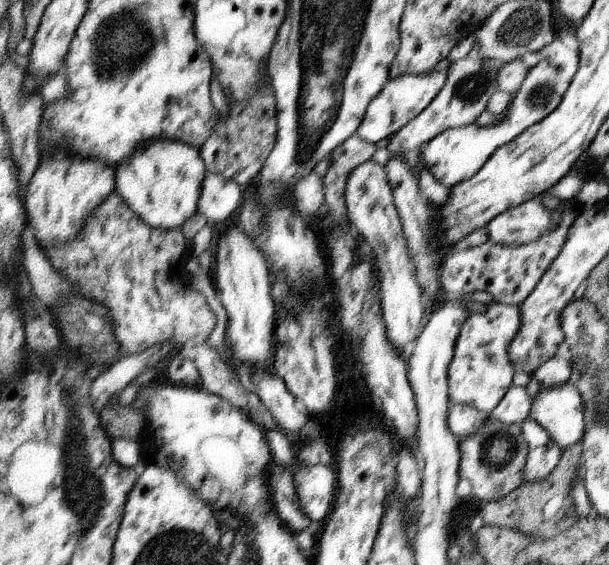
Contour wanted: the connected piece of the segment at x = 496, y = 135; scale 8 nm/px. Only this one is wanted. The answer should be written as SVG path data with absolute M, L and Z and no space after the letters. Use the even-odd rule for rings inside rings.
M563 34L546 43L542 51L547 57L527 72L521 87L496 123L487 127L478 126L476 123L454 127L435 136L430 143L423 146L421 160L440 184L450 188L472 178L495 150L522 135L527 128L546 118L563 102L563 96L579 70L579 42L574 34Z

